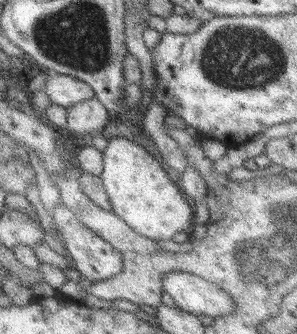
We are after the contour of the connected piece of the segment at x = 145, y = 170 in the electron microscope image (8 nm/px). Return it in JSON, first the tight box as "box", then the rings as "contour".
{"box":[99,137,194,242],"contour":[[[113,137],[107,141],[106,148],[101,152],[100,157],[102,157],[102,172],[100,173],[99,179],[104,188],[105,194],[107,195],[111,212],[119,217],[124,223],[132,229],[132,232],[139,234],[141,237],[150,239],[154,242],[168,241],[171,240],[172,236],[176,233],[185,232],[191,230],[193,226],[194,208],[192,204],[186,199],[185,195],[178,190],[178,187],[168,179],[166,173],[162,170],[162,165],[160,161],[156,161],[154,157],[150,156],[140,145],[137,143],[130,142],[125,138]]]}

